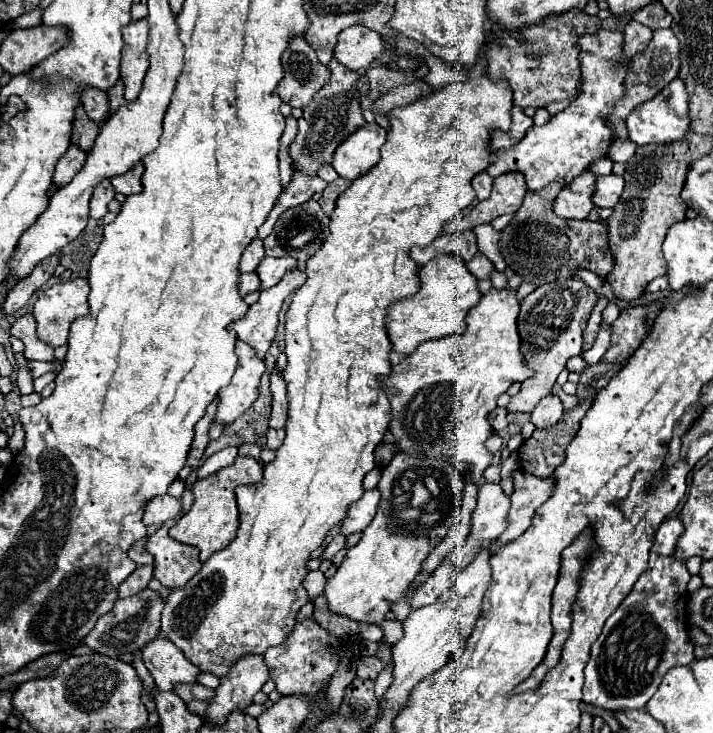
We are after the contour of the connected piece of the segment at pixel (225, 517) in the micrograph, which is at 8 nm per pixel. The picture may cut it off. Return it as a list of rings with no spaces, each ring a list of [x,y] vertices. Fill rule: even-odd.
[[[238,456],[232,466],[218,470],[216,474],[194,482],[194,504],[192,508],[170,528],[170,536],[182,544],[196,546],[200,550],[200,560],[206,562],[214,552],[222,550],[236,538],[238,522],[238,504],[236,504],[236,486],[240,484],[256,484],[262,480],[262,464],[250,456]]]

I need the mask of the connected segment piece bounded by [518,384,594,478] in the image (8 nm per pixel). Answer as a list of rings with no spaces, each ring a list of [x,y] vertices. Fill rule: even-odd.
[[[592,384],[586,390],[586,396],[580,404],[576,404],[572,410],[564,412],[562,420],[544,430],[534,430],[534,434],[524,440],[524,444],[518,448],[518,458],[520,458],[520,468],[528,474],[534,474],[538,478],[550,478],[564,460],[566,446],[570,440],[576,436],[580,420],[592,406],[594,394],[592,394]],[[570,416],[570,418],[568,418]]]

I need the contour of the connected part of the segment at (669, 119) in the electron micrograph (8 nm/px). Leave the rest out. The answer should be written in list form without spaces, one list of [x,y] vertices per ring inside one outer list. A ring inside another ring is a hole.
[[[678,78],[672,80],[652,102],[644,102],[644,106],[638,106],[626,120],[630,140],[638,146],[644,144],[672,144],[688,134],[690,118],[688,118],[688,92],[684,88],[684,82]]]

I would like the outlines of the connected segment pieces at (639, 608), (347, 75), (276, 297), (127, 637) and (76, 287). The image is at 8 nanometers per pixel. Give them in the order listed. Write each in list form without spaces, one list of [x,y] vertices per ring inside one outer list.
[[[650,552],[648,568],[624,598],[618,610],[606,620],[602,634],[592,646],[586,664],[584,702],[606,708],[640,710],[654,696],[662,676],[678,664],[694,660],[686,622],[686,584],[690,572],[686,564],[668,556]]]
[[[334,58],[332,62],[328,62],[328,68],[332,72],[330,84],[324,86],[320,94],[316,94],[314,102],[308,108],[304,108],[304,114],[298,120],[298,136],[290,146],[290,156],[294,158],[294,166],[300,166],[304,174],[316,174],[320,164],[330,162],[336,144],[340,144],[352,130],[356,130],[356,126],[364,124],[360,100],[356,98],[358,92],[356,82],[360,74],[352,70],[344,70],[344,66],[340,66],[340,62],[336,62]]]
[[[292,268],[274,288],[262,290],[256,304],[250,306],[246,318],[236,320],[230,330],[238,334],[240,340],[250,344],[260,358],[268,352],[278,326],[278,312],[286,300],[288,294],[292,294],[296,288],[302,286],[306,280],[306,274],[300,268]]]
[[[146,588],[140,594],[134,594],[130,598],[118,600],[116,606],[112,608],[112,612],[104,614],[104,618],[100,618],[96,622],[96,626],[82,640],[82,644],[92,648],[98,654],[104,654],[104,656],[110,656],[110,658],[116,658],[118,654],[132,654],[132,652],[144,648],[146,642],[156,638],[156,634],[160,630],[162,608],[164,608],[162,598],[156,592],[152,592],[150,588]]]
[[[78,278],[40,292],[32,310],[38,322],[38,338],[54,348],[64,346],[70,324],[90,312],[88,290],[88,280]]]

